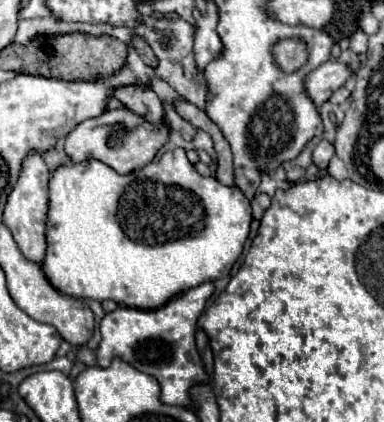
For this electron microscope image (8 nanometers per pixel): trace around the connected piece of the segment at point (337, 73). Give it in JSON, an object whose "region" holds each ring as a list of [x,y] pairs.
{"region":[[[338,59],[326,61],[318,69],[314,69],[306,77],[306,89],[308,89],[308,95],[312,97],[314,105],[320,107],[324,101],[328,101],[330,95],[336,89],[340,89],[342,85],[346,85],[346,81],[352,75],[354,75],[354,69],[348,63],[342,63]]]}

